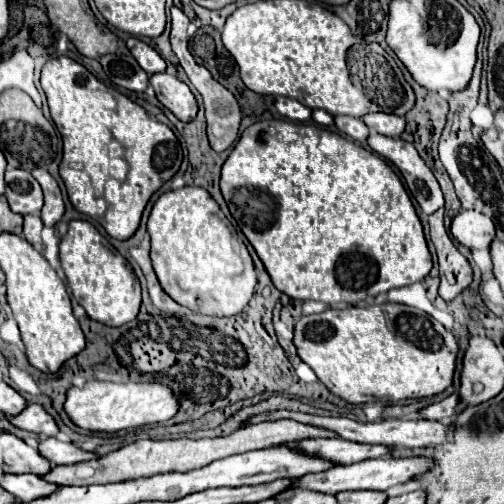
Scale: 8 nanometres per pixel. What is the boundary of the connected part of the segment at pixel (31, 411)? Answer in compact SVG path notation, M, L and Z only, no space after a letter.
M28 404L24 408L24 412L16 414L16 416L6 416L16 428L28 430L28 432L36 432L36 434L46 434L46 436L56 436L58 434L58 426L54 422L54 418L40 406L40 404Z

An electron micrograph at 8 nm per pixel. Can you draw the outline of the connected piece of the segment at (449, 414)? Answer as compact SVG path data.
M450 394L450 396L446 396L442 402L426 406L420 414L422 414L422 418L428 418L428 420L450 422L450 420L454 420L454 418L458 416L458 406L460 406L458 394Z

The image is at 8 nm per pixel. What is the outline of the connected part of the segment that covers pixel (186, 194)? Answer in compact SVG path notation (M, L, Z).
M184 186L180 190L164 192L152 206L148 218L150 234L150 258L154 260L154 272L162 290L178 304L190 308L192 312L206 316L234 316L244 310L256 288L256 272L252 258L237 236L234 227L225 217L214 198L198 186Z

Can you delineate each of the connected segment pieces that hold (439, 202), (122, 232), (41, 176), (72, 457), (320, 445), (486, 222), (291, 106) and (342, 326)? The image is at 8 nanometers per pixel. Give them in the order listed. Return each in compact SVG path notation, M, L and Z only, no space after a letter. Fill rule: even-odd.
M370 134L368 146L382 158L390 160L402 172L410 194L420 204L420 210L426 216L434 214L444 206L444 196L432 170L424 164L424 160L418 156L416 148L410 142L404 142L402 138Z
M60 56L44 64L40 86L48 98L52 120L62 136L64 154L60 162L60 178L64 180L72 206L78 212L94 218L112 238L128 240L136 232L142 210L146 208L150 196L166 180L170 180L182 164L182 148L174 132L166 124L152 120L144 108L134 104L118 90L98 82L82 64L68 56Z
M36 168L32 170L32 176L40 182L40 188L44 192L44 206L42 206L42 222L44 226L54 226L62 214L64 214L64 202L62 202L62 194L60 188L56 184L56 180L48 174L48 170Z
M46 438L38 444L38 452L54 462L54 464L78 464L84 460L92 460L94 454L80 450L78 446L74 446L72 442L62 442L60 438Z
M340 438L302 440L302 442L286 444L286 446L300 448L310 454L320 454L322 458L332 460L336 464L354 464L354 462L362 462L368 458L382 458L394 450L394 448L384 448L382 444L376 444L376 446L374 444L356 444L350 440L340 440Z
M462 210L452 220L450 234L458 244L466 246L468 250L484 250L490 248L496 236L496 228L494 222L484 214L476 210Z
M284 96L276 98L276 110L292 122L308 122L312 118L312 110L308 110L304 104L300 104L292 98L284 98Z
M384 302L384 304L376 304L376 306L350 306L344 310L334 310L328 308L320 314L310 314L310 316L302 316L296 324L294 324L294 346L298 348L298 356L302 362L306 362L314 374L318 376L318 380L336 396L340 396L342 400L350 402L350 404L364 404L364 402L372 402L372 400L392 400L392 402L400 402L400 400L410 400L410 398L428 398L434 394L444 392L450 384L452 384L452 376L454 376L454 368L456 368L456 354L458 354L458 344L452 332L448 332L438 320L434 320L430 314L412 308L412 306L404 306L404 304L394 304L394 302Z

